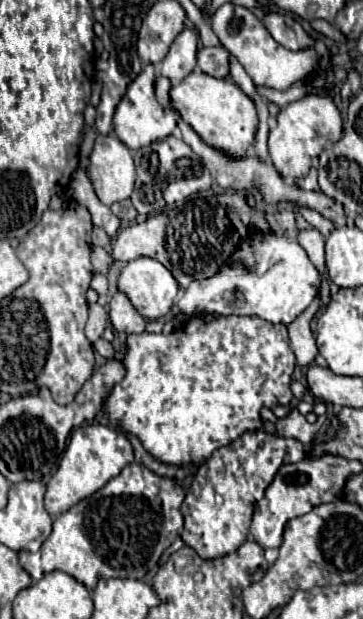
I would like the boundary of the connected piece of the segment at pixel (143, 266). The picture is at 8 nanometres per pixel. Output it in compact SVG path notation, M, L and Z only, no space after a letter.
M139 257L135 261L129 261L119 275L117 287L119 287L119 291L123 291L129 297L129 301L135 305L135 309L145 319L151 319L151 321L169 315L169 311L175 303L175 297L179 293L179 283L171 275L171 271L151 257Z

